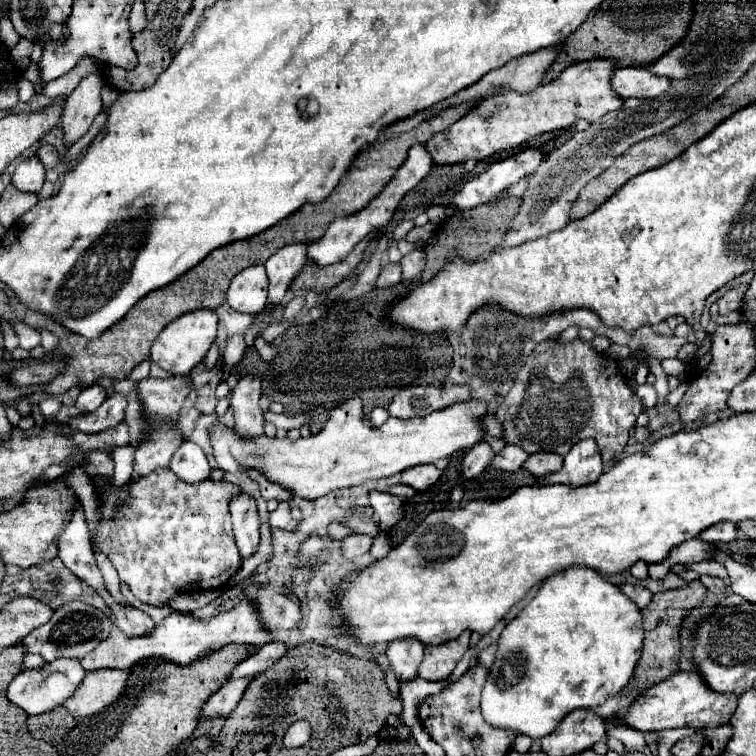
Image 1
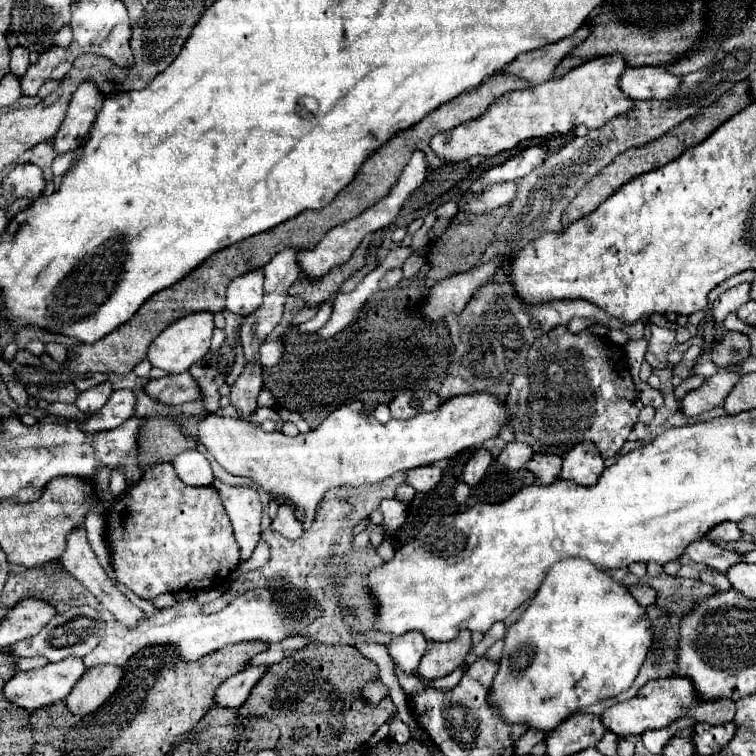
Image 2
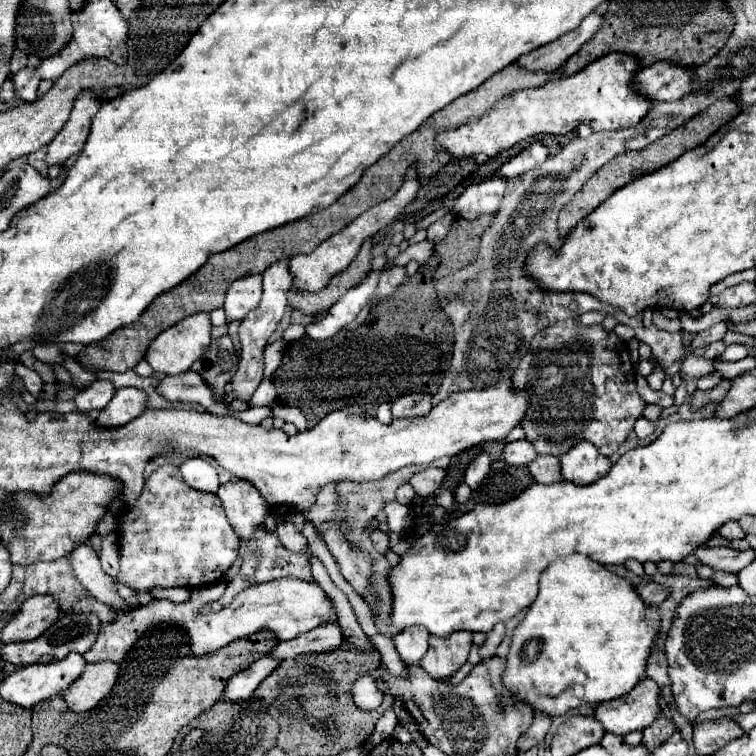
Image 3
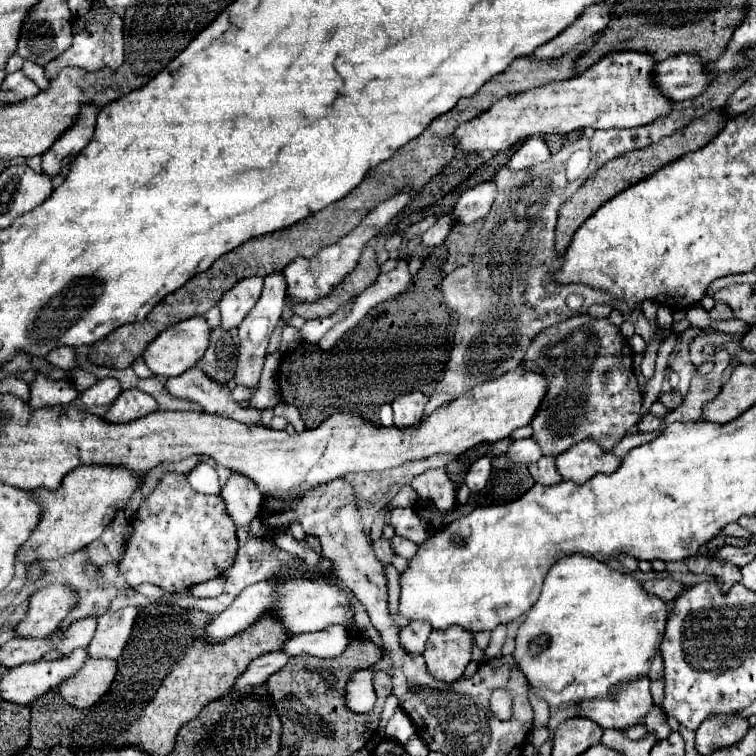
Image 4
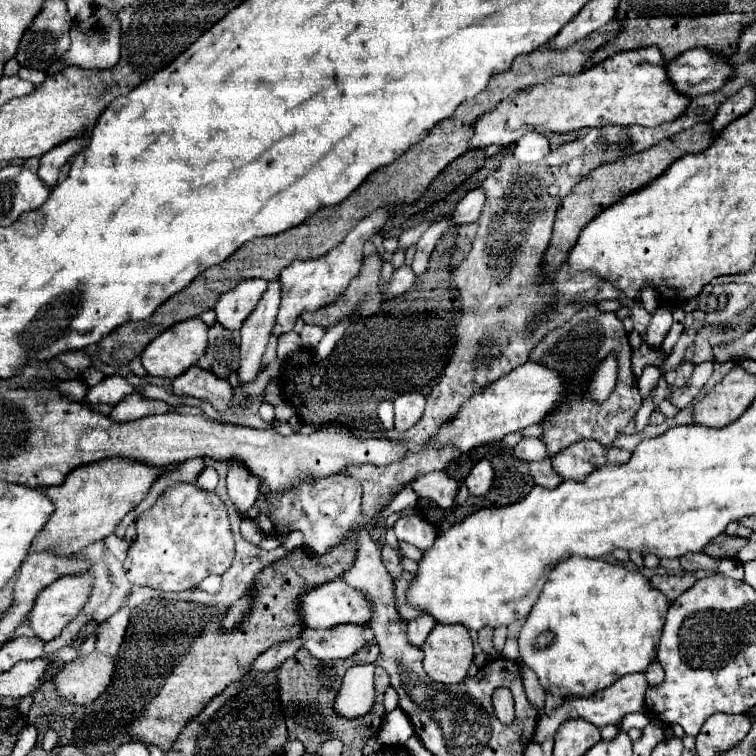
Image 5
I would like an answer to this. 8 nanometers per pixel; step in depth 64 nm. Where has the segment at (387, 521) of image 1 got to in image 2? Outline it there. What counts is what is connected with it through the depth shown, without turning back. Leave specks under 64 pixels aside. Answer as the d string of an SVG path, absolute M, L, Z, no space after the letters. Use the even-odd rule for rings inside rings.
M396 498L380 500L380 510L384 514L384 524L382 526L384 526L384 530L388 534L396 532L404 524L404 520L406 520L406 504L396 500Z

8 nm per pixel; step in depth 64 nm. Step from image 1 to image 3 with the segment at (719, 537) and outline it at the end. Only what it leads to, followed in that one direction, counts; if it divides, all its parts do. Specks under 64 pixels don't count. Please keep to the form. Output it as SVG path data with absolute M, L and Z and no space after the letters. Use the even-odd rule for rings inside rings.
M726 522L724 526L718 528L716 534L720 534L720 536L726 538L726 540L734 540L734 538L744 538L744 536L746 536L746 532L740 530L738 522Z

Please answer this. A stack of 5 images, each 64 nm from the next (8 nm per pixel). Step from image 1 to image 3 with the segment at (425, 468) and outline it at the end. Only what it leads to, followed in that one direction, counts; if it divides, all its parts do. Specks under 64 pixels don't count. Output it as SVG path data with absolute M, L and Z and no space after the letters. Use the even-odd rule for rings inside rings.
M426 468L422 472L416 472L412 478L410 478L410 484L412 488L416 490L416 494L420 496L428 496L428 494L434 494L440 484L444 480L444 470L442 468Z

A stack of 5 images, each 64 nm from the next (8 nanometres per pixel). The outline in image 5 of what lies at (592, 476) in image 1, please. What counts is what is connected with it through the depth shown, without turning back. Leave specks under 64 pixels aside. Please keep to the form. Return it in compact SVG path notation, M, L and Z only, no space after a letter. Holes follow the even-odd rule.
M584 440L568 446L560 454L552 458L552 468L564 478L564 480L576 480L582 482L592 470L602 468L606 464L622 466L628 462L630 452L620 448L606 448L596 444L594 440Z

